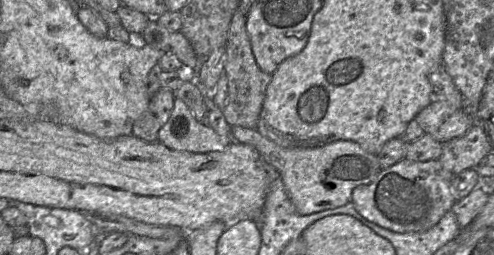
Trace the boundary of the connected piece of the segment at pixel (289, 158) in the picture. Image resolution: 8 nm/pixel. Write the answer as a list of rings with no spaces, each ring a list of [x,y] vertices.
[[[232,126],[231,132],[239,143],[255,147],[262,158],[279,173],[300,215],[311,215],[350,203],[353,190],[371,183],[382,170],[377,155],[365,151],[353,141],[336,141],[314,148],[284,148],[256,129]]]

